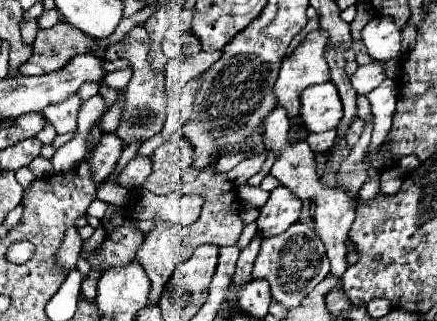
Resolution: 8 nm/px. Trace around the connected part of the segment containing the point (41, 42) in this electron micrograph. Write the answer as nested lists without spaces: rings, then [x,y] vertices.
[[[58,22],[52,28],[38,28],[32,44],[32,56],[20,64],[22,76],[40,76],[62,70],[74,56],[98,50],[98,40],[76,30],[68,22]]]

